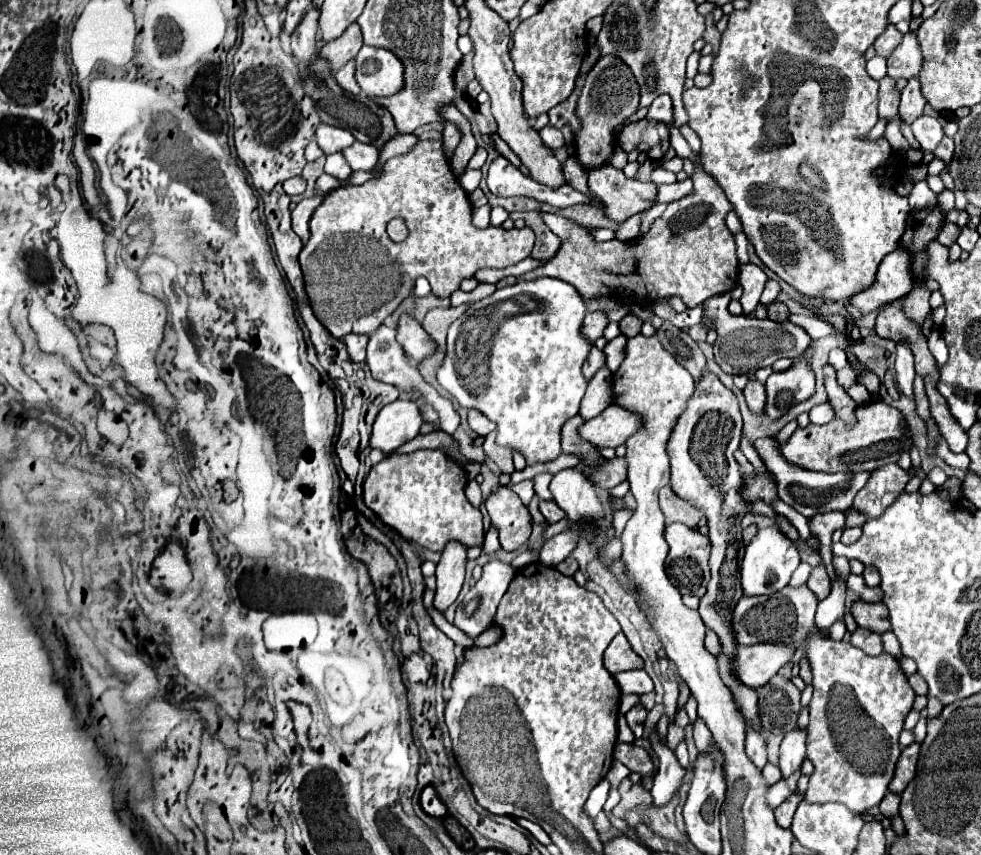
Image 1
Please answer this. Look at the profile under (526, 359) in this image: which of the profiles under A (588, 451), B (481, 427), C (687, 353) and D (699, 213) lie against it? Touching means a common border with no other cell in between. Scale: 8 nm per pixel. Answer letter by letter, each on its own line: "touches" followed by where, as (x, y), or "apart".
A: touches (562, 427)
B: touches (485, 416)
C: apart
D: touches (558, 279)

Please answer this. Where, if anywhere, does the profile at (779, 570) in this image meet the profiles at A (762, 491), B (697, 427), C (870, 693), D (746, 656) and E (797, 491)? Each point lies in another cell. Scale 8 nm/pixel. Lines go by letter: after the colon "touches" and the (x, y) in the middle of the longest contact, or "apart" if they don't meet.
A: apart
B: touches (739, 571)
C: touches (765, 595)
D: apart
E: apart

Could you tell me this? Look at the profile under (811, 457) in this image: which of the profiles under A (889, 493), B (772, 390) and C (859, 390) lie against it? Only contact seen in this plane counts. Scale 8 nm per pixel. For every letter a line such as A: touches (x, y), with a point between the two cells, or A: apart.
A: touches (883, 465)
B: apart
C: touches (867, 402)

